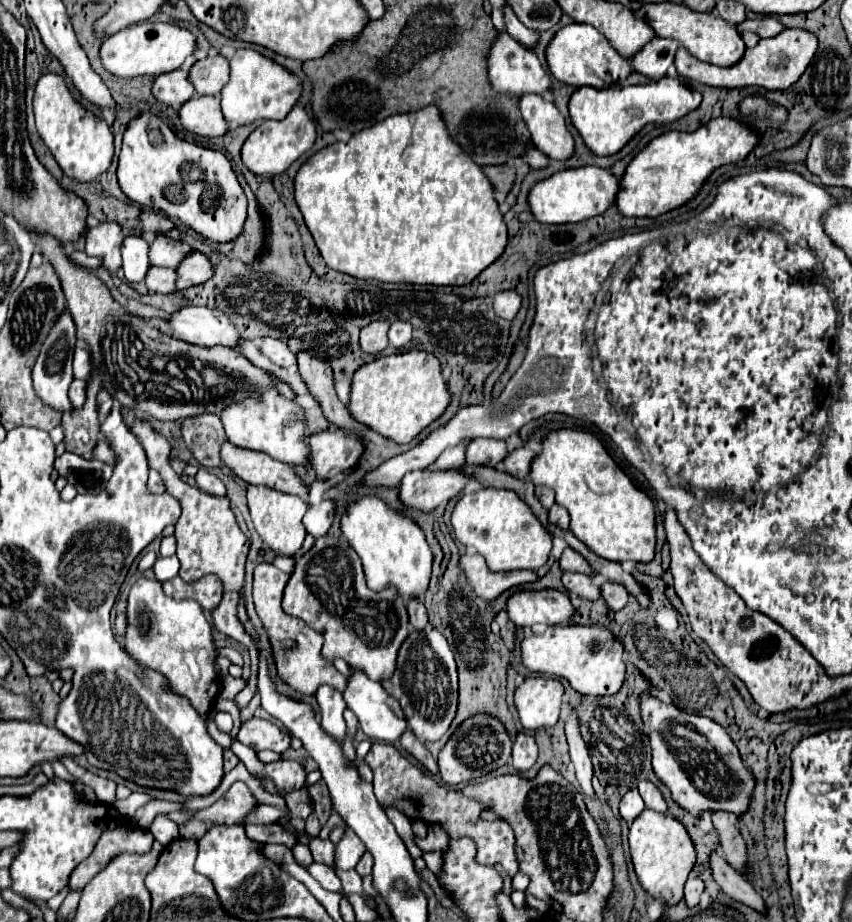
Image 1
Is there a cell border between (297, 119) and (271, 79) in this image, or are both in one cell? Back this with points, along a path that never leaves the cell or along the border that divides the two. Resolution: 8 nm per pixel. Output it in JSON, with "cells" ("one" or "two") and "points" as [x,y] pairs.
{"cells":"two","points":[[258,123],[269,119],[284,120],[284,118],[288,116],[288,114],[295,108],[295,105],[297,105]]}

